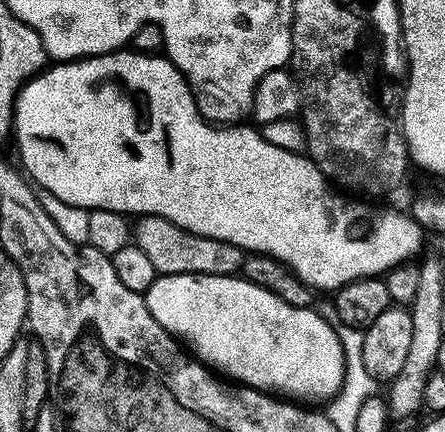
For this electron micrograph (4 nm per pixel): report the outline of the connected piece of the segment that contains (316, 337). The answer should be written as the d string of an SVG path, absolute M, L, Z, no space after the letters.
M159 276L144 299L152 318L160 322L165 332L185 345L207 368L239 385L254 388L258 392L277 394L282 398L293 398L298 402L330 402L345 382L346 355L338 337L338 328L330 325L324 317L317 316L317 311L288 306L288 302L276 294L250 284L245 278Z

